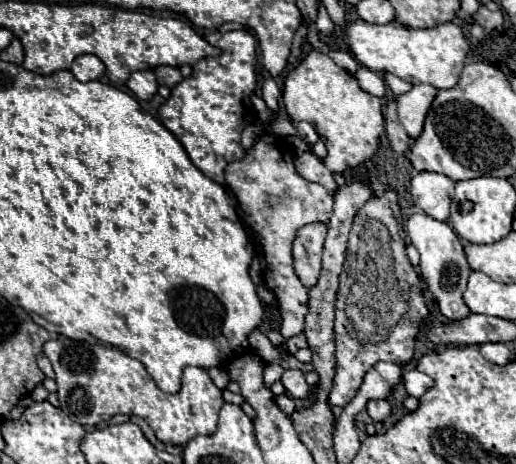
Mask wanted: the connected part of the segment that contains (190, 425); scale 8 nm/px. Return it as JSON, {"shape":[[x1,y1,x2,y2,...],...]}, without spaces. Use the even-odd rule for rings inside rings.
{"shape":[[58,337,44,343,44,353,56,373,60,409,84,427,96,427,116,413,138,415,154,429,162,443,172,445,186,445,196,435,216,431,218,411,224,405,224,399,220,397,222,393,212,383,208,371,202,367,186,367,180,391,170,395,156,387,154,379,146,373,140,361,114,347,88,345,68,337]]}

